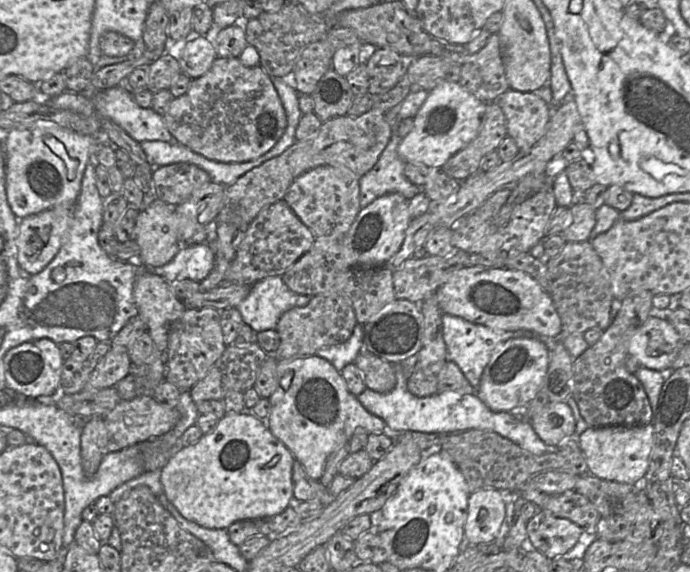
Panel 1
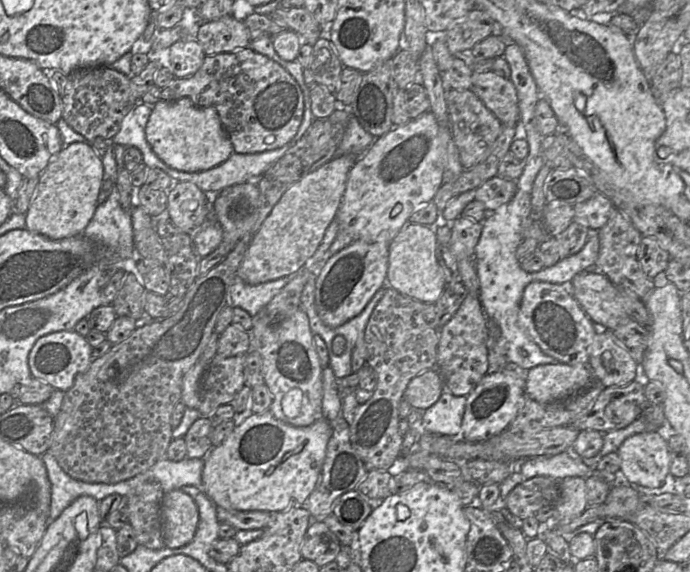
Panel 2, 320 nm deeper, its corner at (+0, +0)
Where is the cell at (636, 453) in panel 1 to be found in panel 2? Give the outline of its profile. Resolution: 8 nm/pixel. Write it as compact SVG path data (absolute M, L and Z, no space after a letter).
M666 430L642 432L628 437L618 448L622 481L647 488L660 488L670 469Z

